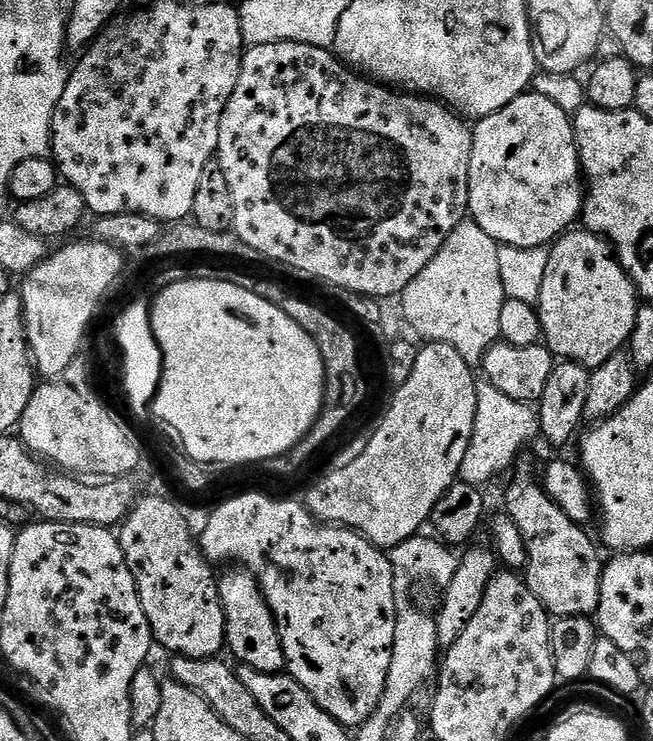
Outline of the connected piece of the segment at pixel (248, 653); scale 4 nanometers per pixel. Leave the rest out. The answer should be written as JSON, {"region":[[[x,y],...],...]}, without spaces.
{"region":[[[232,570],[219,577],[220,601],[226,618],[226,648],[233,652],[243,667],[253,668],[271,676],[283,673],[284,651],[280,642],[280,632],[276,629],[276,620],[268,609],[268,603],[260,592],[255,578],[247,570]]]}

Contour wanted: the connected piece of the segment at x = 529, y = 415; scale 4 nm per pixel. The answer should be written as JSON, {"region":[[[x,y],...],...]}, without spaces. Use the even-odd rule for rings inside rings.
{"region":[[[487,382],[477,383],[476,393],[478,410],[474,414],[474,434],[466,450],[466,458],[462,458],[459,479],[466,484],[485,486],[484,484],[490,483],[495,476],[502,475],[508,467],[509,471],[517,463],[524,444],[540,436],[540,418],[532,404],[506,398],[502,390]]]}

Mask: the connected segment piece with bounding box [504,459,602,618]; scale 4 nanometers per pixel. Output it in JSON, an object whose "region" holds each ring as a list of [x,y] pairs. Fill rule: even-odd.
{"region":[[[521,459],[519,463],[515,465],[514,472],[517,472],[517,476],[513,478],[512,485],[508,488],[508,493],[504,496],[504,504],[506,507],[506,515],[514,522],[514,526],[518,526],[518,534],[522,534],[522,542],[526,546],[526,558],[528,559],[522,569],[522,579],[527,584],[530,594],[534,594],[534,598],[538,598],[538,602],[542,602],[542,606],[548,611],[549,617],[559,618],[562,616],[587,616],[591,617],[596,611],[598,602],[600,601],[600,573],[602,571],[602,559],[600,560],[601,549],[598,547],[597,541],[584,533],[585,529],[574,523],[570,518],[566,518],[566,514],[562,514],[562,510],[551,498],[546,494],[543,483],[539,479],[536,480],[531,476],[532,464],[528,460]]]}

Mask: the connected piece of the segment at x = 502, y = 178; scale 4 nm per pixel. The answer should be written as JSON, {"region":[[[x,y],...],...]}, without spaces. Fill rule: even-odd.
{"region":[[[531,90],[514,98],[514,102],[510,102],[510,106],[490,114],[484,120],[475,121],[472,128],[472,153],[470,154],[470,174],[468,175],[468,212],[471,219],[475,220],[478,226],[482,226],[482,230],[486,230],[486,234],[490,234],[490,238],[494,238],[497,244],[518,249],[544,248],[569,231],[575,225],[572,224],[575,220],[577,223],[581,219],[586,185],[582,179],[580,155],[576,145],[576,131],[572,129],[572,121],[573,117],[558,106],[554,106],[554,102],[550,102],[550,98],[542,98],[542,94]]]}

